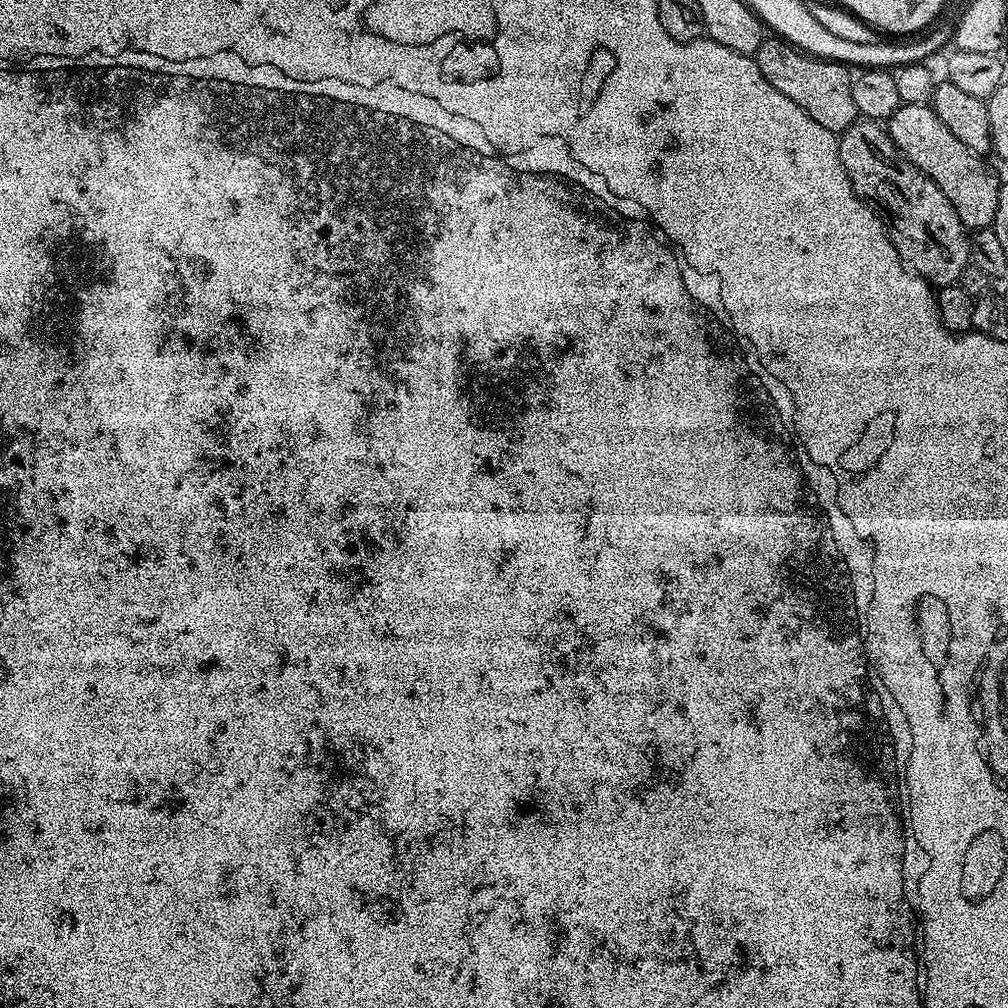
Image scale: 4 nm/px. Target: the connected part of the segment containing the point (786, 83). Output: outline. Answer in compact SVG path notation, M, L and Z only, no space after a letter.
M766 38L762 46L754 54L758 70L762 70L762 78L786 94L790 102L798 102L818 126L826 126L826 130L834 133L844 132L858 119L858 113L854 106L854 97L850 94L851 71L843 64L837 64L835 60L822 60L818 56L809 56L807 52L800 51L787 40L779 38Z

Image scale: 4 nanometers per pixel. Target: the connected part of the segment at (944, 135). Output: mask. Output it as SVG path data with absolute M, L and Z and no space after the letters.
M901 104L899 110L886 122L888 136L898 146L898 150L946 198L950 198L950 206L958 214L958 218L964 223L965 228L975 230L977 228L990 228L995 225L996 211L998 210L998 198L1000 197L1001 177L992 173L992 168L987 164L985 157L978 152L972 152L946 126L942 126L942 118L934 114L934 110L928 104Z

